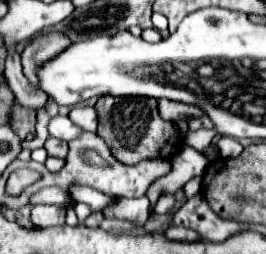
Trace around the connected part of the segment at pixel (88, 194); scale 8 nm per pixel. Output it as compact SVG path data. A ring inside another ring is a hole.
M75 188L73 196L77 202L85 202L93 212L101 212L111 202L111 196L105 196L93 188Z

